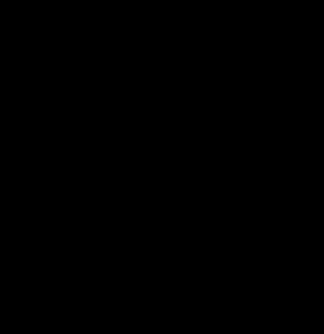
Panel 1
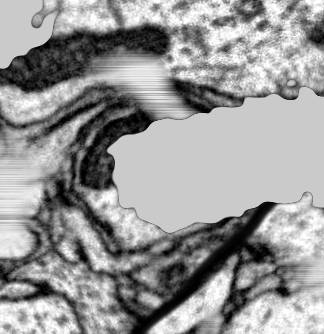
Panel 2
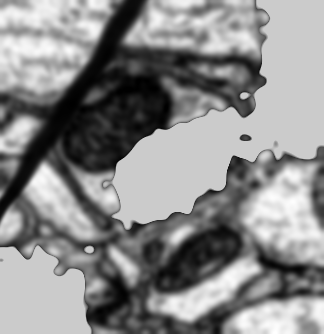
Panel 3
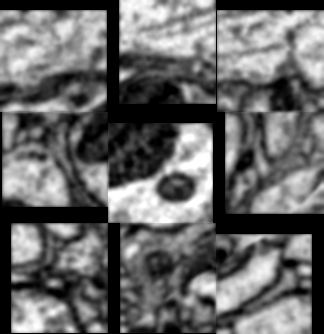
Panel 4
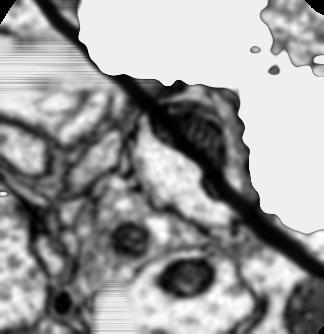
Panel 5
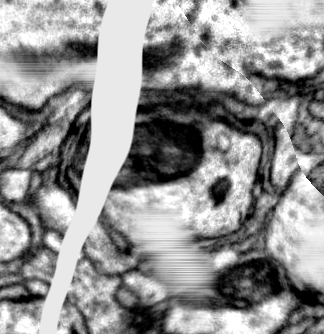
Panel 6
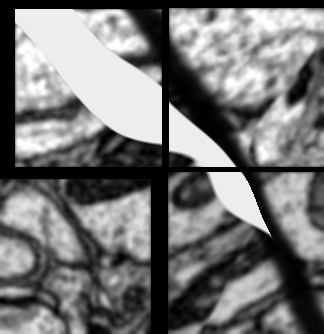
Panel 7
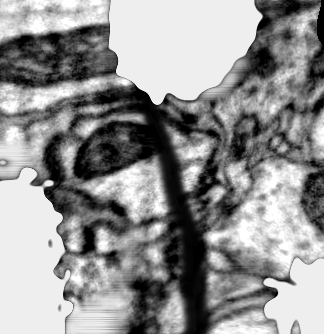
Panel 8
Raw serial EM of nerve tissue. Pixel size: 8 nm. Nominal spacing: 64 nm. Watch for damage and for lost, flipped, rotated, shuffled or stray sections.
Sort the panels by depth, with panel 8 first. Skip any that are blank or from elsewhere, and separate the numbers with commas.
8, 2, 6, 3, 7, 4, 5

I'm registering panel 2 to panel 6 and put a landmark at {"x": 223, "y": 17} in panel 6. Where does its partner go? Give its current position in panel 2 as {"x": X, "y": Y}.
{"x": 225, "y": 35}

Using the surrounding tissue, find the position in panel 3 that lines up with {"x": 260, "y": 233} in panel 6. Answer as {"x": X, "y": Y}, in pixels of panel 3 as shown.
{"x": 227, "y": 209}

